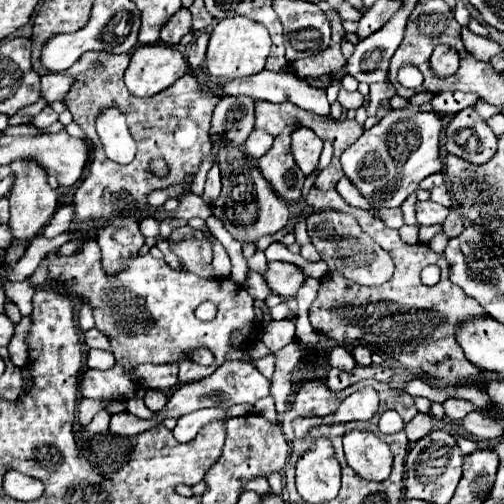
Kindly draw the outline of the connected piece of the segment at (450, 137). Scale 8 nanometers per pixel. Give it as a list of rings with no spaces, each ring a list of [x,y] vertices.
[[[472,109],[456,113],[446,127],[446,149],[448,153],[462,157],[474,165],[490,161],[498,149],[498,137],[486,125],[486,121]]]

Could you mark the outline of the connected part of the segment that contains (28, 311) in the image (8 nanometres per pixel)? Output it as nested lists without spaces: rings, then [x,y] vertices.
[[[8,281],[4,285],[4,291],[6,291],[6,297],[12,299],[18,305],[22,317],[30,317],[32,315],[32,295],[34,295],[34,287],[30,285],[30,281],[22,281],[22,283],[10,283]]]

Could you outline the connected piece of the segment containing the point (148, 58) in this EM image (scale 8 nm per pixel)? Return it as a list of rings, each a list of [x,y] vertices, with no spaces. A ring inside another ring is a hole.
[[[142,45],[132,53],[124,83],[132,95],[152,97],[176,83],[186,71],[188,65],[178,49],[170,45]]]

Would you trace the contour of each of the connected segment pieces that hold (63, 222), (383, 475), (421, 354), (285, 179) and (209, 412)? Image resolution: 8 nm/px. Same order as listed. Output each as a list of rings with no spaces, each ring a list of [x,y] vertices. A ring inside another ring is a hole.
[[[61,205],[58,211],[52,215],[52,221],[44,227],[44,237],[56,237],[58,233],[67,230],[73,220],[73,207],[71,205]]]
[[[366,429],[346,431],[344,455],[348,465],[368,481],[384,481],[392,473],[392,451],[388,443],[376,441],[376,435]]]
[[[312,187],[308,193],[308,203],[314,207],[314,211],[336,209],[354,215],[364,233],[374,235],[374,241],[378,241],[378,245],[390,253],[396,265],[394,277],[380,287],[362,287],[354,281],[348,281],[340,273],[326,273],[320,279],[316,299],[308,309],[314,331],[326,333],[336,343],[364,341],[366,345],[374,345],[378,351],[400,361],[404,367],[422,369],[432,379],[438,379],[444,385],[452,385],[456,381],[472,383],[474,379],[480,379],[480,369],[476,369],[464,357],[464,351],[454,339],[454,331],[458,323],[458,313],[482,315],[484,311],[474,299],[466,297],[466,293],[448,279],[446,257],[442,253],[434,253],[428,245],[404,243],[396,229],[388,229],[380,219],[372,217],[364,209],[350,207],[336,189],[322,191],[318,187]],[[430,263],[442,269],[442,279],[434,287],[426,287],[420,281],[420,271]]]
[[[290,125],[288,129],[282,129],[282,133],[274,139],[270,151],[260,157],[260,171],[266,177],[266,181],[272,185],[276,193],[284,201],[296,201],[300,199],[302,185],[304,185],[304,173],[300,173],[300,167],[296,165],[292,153],[290,153],[290,133],[292,129],[298,129],[302,125]]]
[[[200,409],[200,411],[192,411],[184,417],[178,419],[176,427],[174,427],[174,437],[180,443],[188,443],[196,437],[196,433],[212,419],[224,419],[226,413],[222,409]]]

